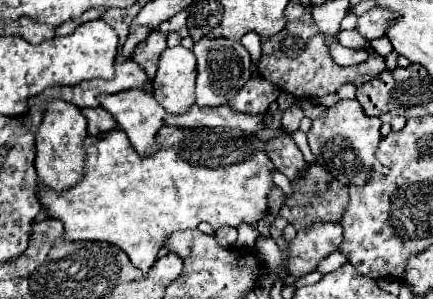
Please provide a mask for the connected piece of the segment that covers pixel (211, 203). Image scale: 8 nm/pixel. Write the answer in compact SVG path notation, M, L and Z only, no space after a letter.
M163 126L161 132L159 132L159 142L161 142L161 150L155 154L155 156L149 156L149 158L141 158L133 146L129 144L129 138L123 130L111 130L109 134L105 134L103 138L93 138L89 136L85 140L85 152L87 152L87 162L85 162L85 178L73 186L71 190L65 190L65 192L53 192L49 188L39 188L39 200L43 204L43 208L49 212L49 218L55 218L55 220L61 220L65 224L65 238L67 240L103 240L103 242L109 242L109 244L115 244L119 246L121 250L127 252L127 256L131 258L131 262L143 272L147 274L153 266L153 262L157 260L157 252L163 248L165 240L173 234L173 232L179 232L179 230L187 230L187 228L197 228L201 222L207 222L211 224L215 230L221 228L221 226L239 226L241 222L245 224L255 224L259 222L267 210L269 210L269 192L273 188L273 180L271 180L271 174L277 170L275 164L271 162L271 158L267 156L265 148L267 148L267 142L255 138L253 134L247 134L243 130L223 130L223 128L175 128L175 126Z

